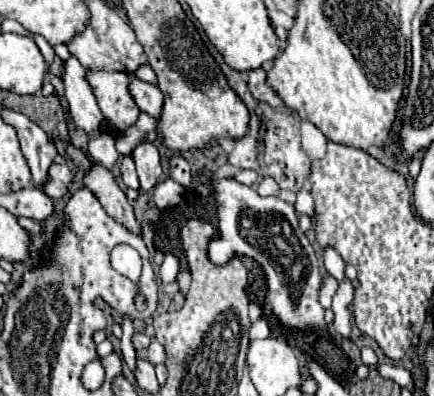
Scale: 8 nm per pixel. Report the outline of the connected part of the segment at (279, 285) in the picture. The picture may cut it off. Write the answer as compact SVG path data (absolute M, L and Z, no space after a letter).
M234 179L212 181L218 203L218 231L208 245L208 257L216 265L228 263L232 257L254 259L266 277L266 303L272 315L288 331L314 331L322 329L324 309L318 303L318 291L322 287L320 267L308 237L298 225L294 205L280 201L278 197L260 197L256 189L242 185Z

